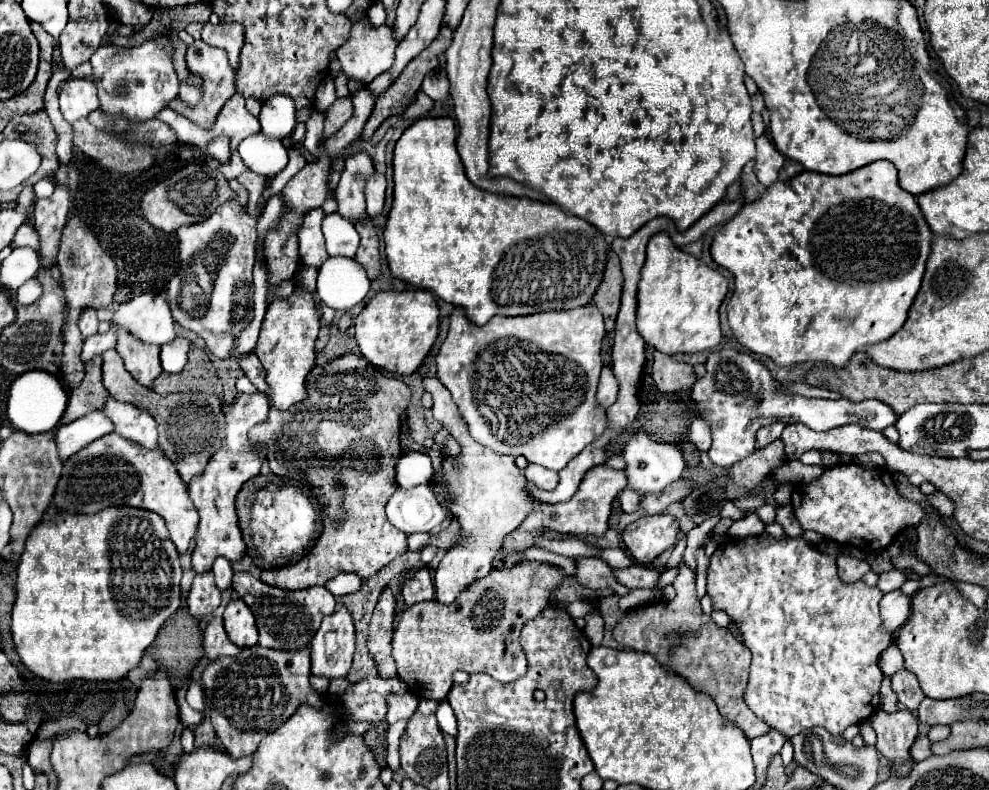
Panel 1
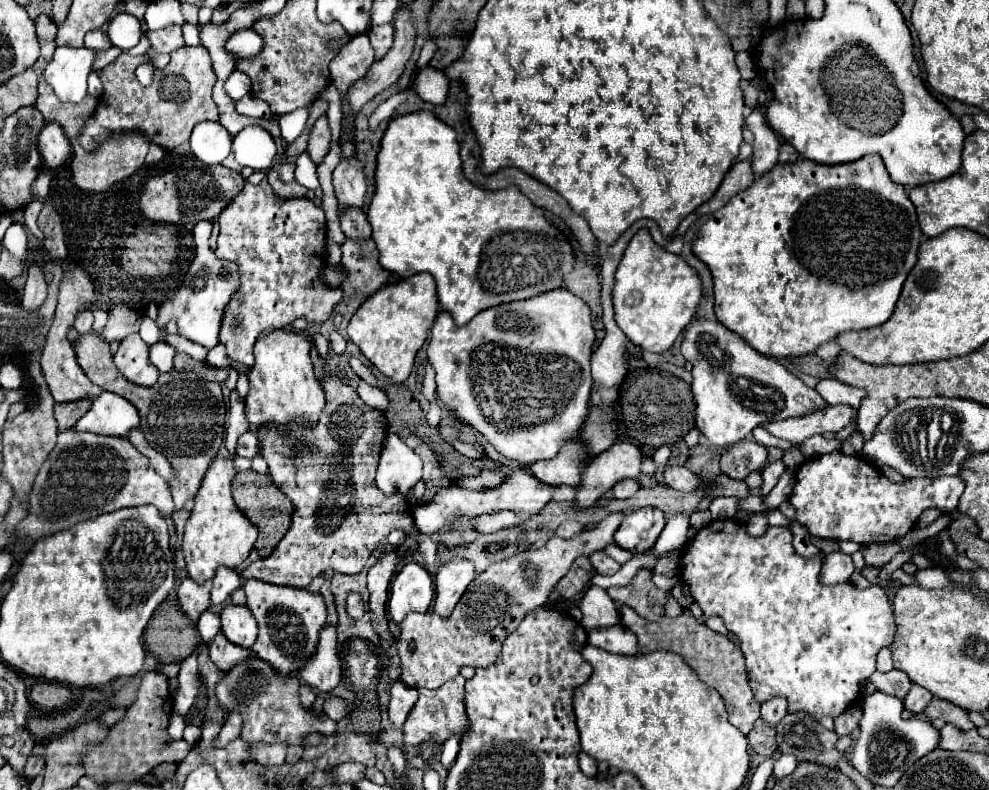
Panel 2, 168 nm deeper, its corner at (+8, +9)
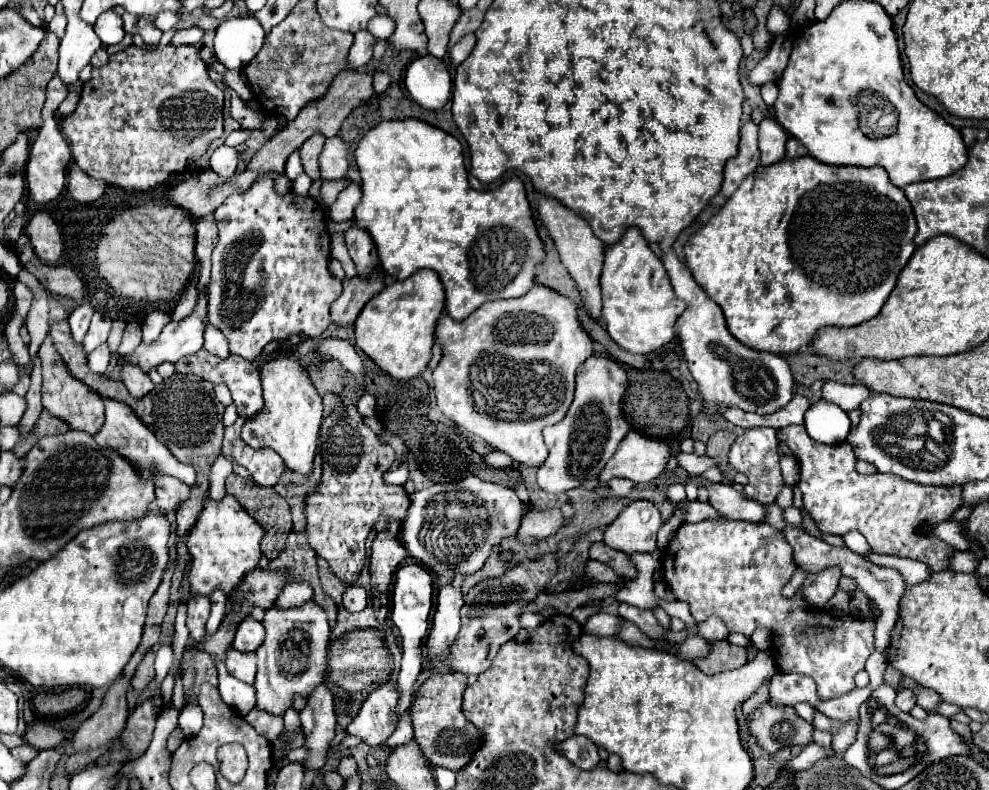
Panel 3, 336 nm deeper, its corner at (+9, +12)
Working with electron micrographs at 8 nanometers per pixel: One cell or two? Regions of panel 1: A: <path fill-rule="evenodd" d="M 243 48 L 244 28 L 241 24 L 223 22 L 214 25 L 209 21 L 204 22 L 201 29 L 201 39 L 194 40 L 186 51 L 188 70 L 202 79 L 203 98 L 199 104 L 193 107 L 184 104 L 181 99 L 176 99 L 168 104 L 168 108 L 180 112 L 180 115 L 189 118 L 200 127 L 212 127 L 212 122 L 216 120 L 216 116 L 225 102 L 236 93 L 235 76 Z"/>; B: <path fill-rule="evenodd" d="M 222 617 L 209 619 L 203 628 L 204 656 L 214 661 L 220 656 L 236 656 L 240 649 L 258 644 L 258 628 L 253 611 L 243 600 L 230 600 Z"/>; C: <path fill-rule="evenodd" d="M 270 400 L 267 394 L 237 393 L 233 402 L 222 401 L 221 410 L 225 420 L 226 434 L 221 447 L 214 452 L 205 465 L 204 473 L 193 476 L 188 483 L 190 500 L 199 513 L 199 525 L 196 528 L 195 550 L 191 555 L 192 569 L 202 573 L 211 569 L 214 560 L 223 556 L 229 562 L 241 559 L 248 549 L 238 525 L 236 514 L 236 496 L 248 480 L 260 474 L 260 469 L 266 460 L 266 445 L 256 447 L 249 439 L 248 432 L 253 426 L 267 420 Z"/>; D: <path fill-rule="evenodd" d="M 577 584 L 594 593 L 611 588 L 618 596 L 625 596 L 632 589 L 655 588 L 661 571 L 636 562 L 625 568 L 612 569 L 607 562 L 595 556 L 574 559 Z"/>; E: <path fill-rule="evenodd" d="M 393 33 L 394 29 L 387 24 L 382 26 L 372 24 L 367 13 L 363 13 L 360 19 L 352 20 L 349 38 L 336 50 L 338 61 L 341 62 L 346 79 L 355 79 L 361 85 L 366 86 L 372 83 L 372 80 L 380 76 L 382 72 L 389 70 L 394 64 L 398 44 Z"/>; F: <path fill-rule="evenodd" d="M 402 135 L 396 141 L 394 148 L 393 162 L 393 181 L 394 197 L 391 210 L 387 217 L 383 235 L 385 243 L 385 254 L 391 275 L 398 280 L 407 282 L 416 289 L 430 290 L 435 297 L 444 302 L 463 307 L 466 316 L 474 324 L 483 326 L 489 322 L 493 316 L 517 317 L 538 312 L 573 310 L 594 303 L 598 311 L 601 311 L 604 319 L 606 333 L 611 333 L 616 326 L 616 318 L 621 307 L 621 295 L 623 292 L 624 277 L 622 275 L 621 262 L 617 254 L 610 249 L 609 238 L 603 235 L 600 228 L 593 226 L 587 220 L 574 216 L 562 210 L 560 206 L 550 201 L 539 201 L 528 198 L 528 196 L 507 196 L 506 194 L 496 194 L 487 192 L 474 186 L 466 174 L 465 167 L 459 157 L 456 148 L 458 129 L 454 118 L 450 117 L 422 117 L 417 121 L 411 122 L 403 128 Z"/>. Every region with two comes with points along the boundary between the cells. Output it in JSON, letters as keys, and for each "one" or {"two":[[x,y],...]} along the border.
{"A":{"two":[[201,39],[206,43],[221,48],[235,71]]},"B":{"two":[[223,618],[226,635],[240,648]]},"C":"one","D":{"two":[[613,569],[612,574],[615,579],[631,589]]},"E":"one","F":{"two":[[610,249],[605,261],[600,284],[592,297],[592,302]]}}

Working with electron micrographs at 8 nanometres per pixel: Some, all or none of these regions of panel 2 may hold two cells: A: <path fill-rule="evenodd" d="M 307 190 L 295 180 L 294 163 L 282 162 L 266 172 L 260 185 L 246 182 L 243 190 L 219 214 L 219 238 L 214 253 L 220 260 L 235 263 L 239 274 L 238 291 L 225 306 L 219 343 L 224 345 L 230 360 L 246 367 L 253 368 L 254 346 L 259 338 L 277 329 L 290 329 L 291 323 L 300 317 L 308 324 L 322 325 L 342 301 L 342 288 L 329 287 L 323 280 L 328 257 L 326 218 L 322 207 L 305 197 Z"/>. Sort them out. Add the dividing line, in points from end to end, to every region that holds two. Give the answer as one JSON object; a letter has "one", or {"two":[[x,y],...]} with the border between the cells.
{"A":{"two":[[266,177],[270,186],[281,197],[304,197]]}}

